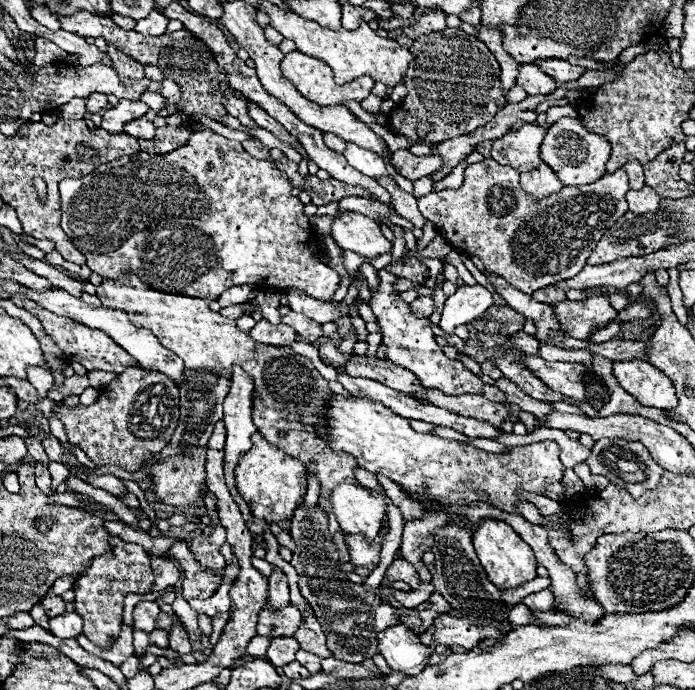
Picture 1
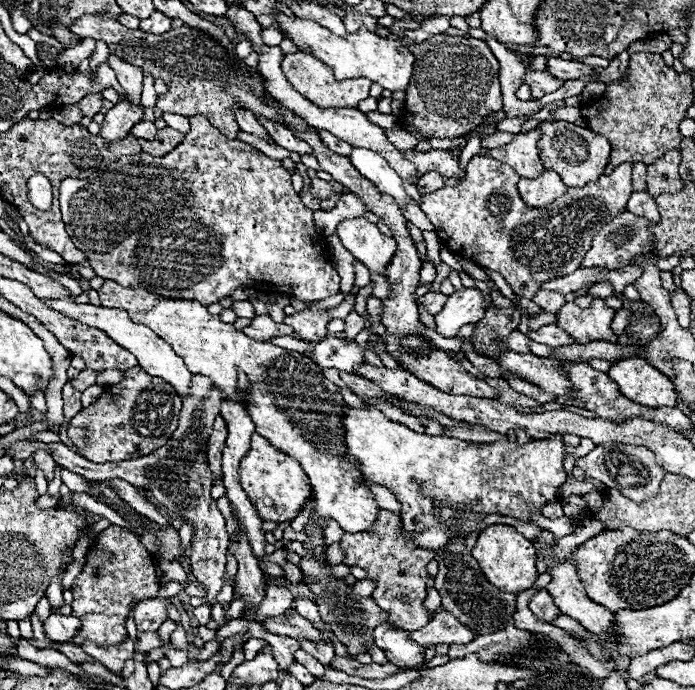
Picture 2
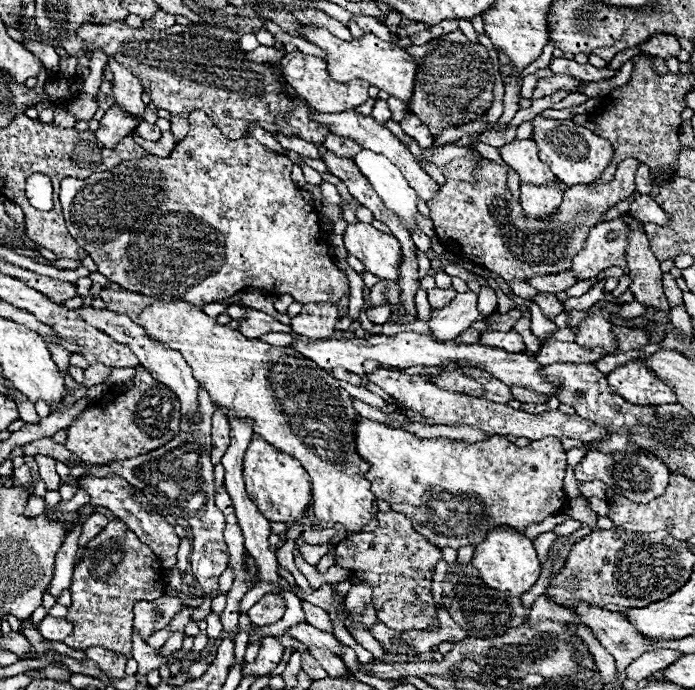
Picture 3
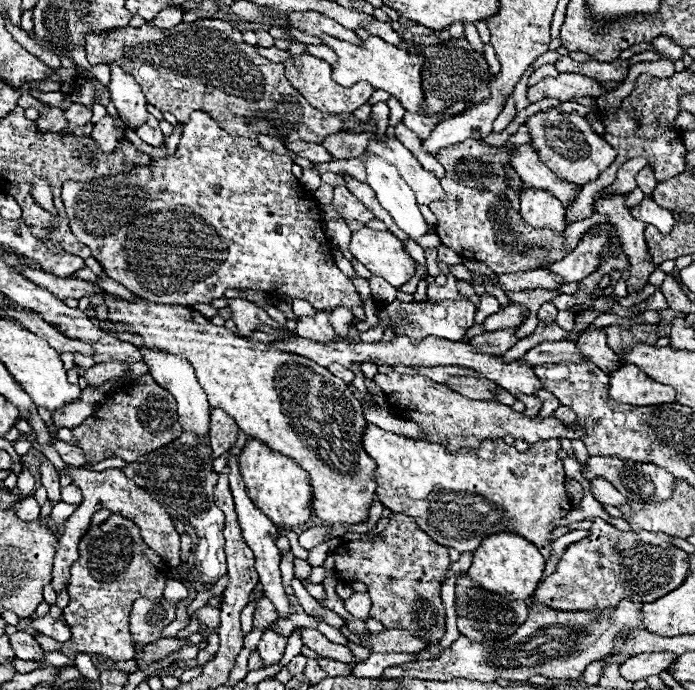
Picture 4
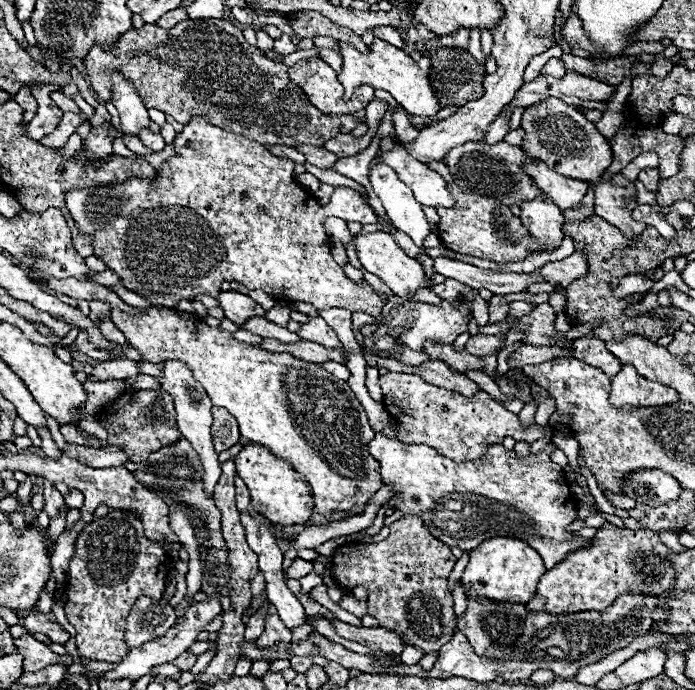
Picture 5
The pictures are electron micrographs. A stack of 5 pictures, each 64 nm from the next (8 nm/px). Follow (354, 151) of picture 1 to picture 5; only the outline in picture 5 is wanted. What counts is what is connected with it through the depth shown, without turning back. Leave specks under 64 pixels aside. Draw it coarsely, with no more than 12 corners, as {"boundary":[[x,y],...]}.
{"boundary":[[384,162],[370,170],[392,224],[424,248],[430,224],[412,190]]}

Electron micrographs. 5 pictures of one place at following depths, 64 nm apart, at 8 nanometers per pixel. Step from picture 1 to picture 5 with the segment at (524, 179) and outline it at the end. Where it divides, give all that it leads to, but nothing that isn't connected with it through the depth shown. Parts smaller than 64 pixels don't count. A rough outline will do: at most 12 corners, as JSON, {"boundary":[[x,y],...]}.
{"boundary":[[542,194],[520,206],[520,220],[550,248],[562,242],[562,210]]}

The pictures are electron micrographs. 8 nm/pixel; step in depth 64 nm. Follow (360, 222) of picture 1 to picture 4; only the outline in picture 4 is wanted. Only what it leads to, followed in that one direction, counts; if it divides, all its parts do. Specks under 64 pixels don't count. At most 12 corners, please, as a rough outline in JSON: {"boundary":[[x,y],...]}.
{"boundary":[[362,226],[350,252],[394,288],[410,282],[416,262],[390,232]]}

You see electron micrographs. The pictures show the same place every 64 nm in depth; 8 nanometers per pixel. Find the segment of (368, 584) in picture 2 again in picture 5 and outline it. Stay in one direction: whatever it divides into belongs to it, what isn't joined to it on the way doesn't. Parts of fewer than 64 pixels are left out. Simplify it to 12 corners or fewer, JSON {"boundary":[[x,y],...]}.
{"boundary":[[344,596],[340,606],[356,618],[366,616],[366,600]]}

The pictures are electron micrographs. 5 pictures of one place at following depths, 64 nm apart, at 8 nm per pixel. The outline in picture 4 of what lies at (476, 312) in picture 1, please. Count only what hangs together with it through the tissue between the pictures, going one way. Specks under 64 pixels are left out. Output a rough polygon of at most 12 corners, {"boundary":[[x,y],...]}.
{"boundary":[[466,296],[440,304],[394,300],[396,334],[458,342],[474,326]]}

